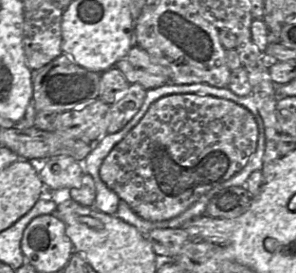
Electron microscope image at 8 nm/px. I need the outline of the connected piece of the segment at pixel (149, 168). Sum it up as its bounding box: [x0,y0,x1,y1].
[99,94,257,222]

